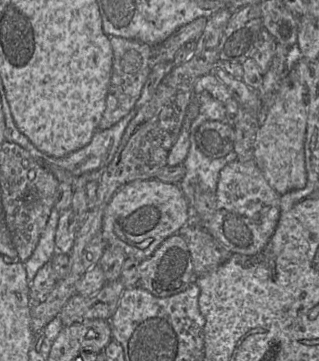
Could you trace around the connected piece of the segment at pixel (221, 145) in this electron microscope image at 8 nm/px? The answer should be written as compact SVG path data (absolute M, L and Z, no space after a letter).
M206 120L196 133L198 148L211 158L222 158L234 151L234 130L227 122Z

